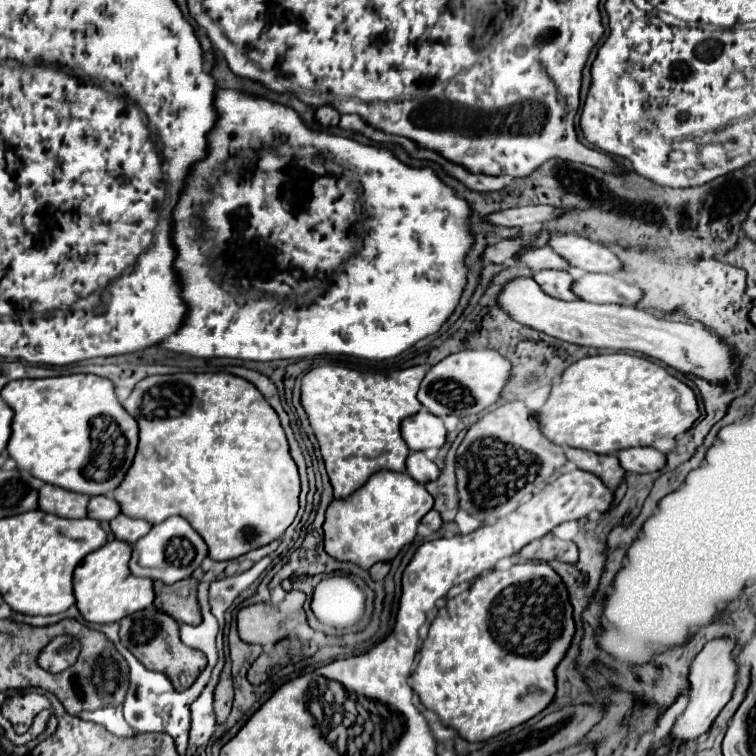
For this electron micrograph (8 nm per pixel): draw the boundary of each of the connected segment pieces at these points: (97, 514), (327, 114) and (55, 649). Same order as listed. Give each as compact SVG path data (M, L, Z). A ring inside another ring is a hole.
M92 496L88 502L88 516L94 520L112 520L120 514L120 506L112 496Z
M324 104L324 106L320 106L320 108L316 110L316 118L320 120L322 126L334 128L334 126L338 126L338 122L340 122L340 112L336 112L336 108L332 108L330 104Z
M63 635L53 638L41 651L37 662L41 668L52 673L60 673L66 668L72 666L77 661L81 646L79 641L70 636ZM72 644L72 650L59 651L66 645Z

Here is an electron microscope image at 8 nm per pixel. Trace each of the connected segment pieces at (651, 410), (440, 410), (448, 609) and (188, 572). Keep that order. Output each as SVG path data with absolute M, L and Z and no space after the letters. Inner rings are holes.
M616 352L588 356L568 366L540 408L538 424L552 444L618 454L632 446L652 446L658 438L676 438L698 416L698 402L690 386L644 356Z
M460 350L456 354L446 356L438 364L434 364L428 374L424 376L418 400L420 404L432 412L434 416L446 418L450 414L456 416L470 416L480 414L482 410L490 408L502 394L504 386L508 384L512 374L512 364L496 350ZM464 374L478 374L480 378L462 378Z
M528 562L528 564L516 564L506 572L492 570L484 578L476 580L468 590L464 590L458 596L450 598L446 602L446 606L438 610L438 616L434 618L434 622L430 626L430 632L428 632L428 638L424 640L424 646L420 650L418 666L412 672L412 690L418 694L420 702L428 710L438 714L442 724L454 728L468 742L490 740L490 738L494 738L494 736L498 736L506 730L512 730L514 726L520 726L526 720L534 718L536 714L540 714L552 702L552 698L556 694L556 666L566 656L566 652L572 644L574 632L576 632L576 624L574 624L574 618L572 618L572 604L570 604L570 598L568 598L568 590L564 588L564 582L560 580L560 574L550 564L546 564L546 562Z
M172 516L160 524L156 524L144 538L134 544L134 554L130 560L130 570L136 576L148 576L152 580L162 580L164 584L174 584L182 578L192 576L192 572L202 564L208 556L208 548L200 534L180 516Z

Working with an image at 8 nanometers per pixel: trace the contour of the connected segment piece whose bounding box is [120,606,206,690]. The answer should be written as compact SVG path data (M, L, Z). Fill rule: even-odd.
M152 606L120 620L120 640L146 668L166 672L176 690L190 688L196 676L206 668L206 656L180 640L178 622Z

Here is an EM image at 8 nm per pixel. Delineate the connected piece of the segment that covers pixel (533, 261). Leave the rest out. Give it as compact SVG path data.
M546 246L546 248L528 248L524 254L522 254L522 258L520 258L520 262L524 264L524 266L528 266L528 268L532 268L534 272L538 272L538 270L568 270L568 272L572 272L574 268L572 266L568 266L568 260L564 260L558 252L554 252L550 246Z

